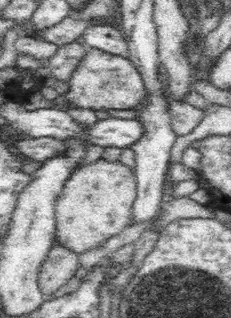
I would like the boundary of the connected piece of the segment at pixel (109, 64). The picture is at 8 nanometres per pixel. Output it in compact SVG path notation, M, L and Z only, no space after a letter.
M89 49L78 67L68 79L69 90L60 95L66 107L93 109L133 109L141 106L147 94L143 79L134 64L126 57L106 53L100 49Z

